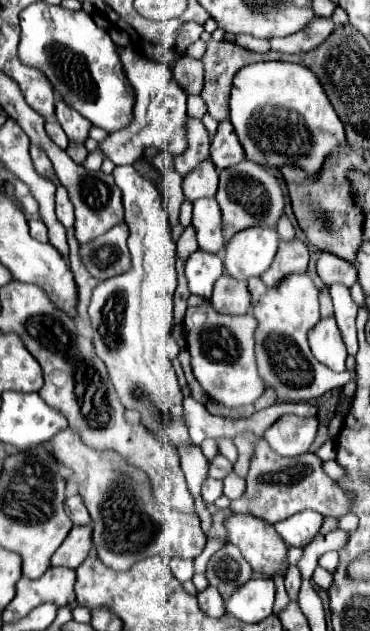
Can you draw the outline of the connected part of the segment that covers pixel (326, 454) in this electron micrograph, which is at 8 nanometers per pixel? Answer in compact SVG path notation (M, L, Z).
M333 441L325 442L315 454L323 461L334 460L336 458L336 448Z

